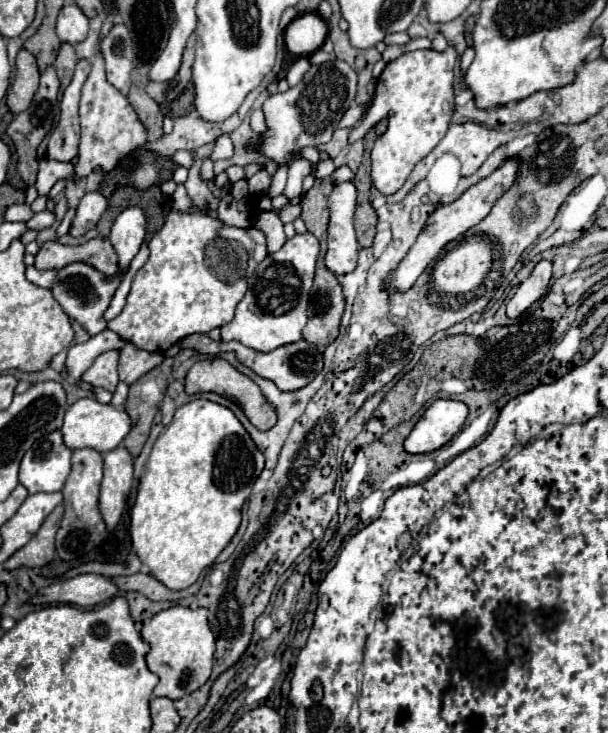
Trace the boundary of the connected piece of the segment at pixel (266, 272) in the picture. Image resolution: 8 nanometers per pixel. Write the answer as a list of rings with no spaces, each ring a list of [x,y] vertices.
[[[312,233],[294,235],[280,251],[270,253],[248,279],[248,291],[238,303],[234,319],[222,327],[222,341],[238,341],[262,353],[300,341],[302,329],[308,321],[308,293],[312,287],[318,253],[320,245]]]

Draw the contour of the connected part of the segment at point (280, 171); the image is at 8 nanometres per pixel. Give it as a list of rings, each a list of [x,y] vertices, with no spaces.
[[[281,166],[276,169],[276,173],[274,173],[274,179],[272,179],[272,187],[270,187],[270,198],[274,198],[283,193],[286,182],[287,182],[287,166]]]

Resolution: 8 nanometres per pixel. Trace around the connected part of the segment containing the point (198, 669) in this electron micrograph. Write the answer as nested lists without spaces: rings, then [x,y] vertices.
[[[170,607],[166,611],[160,611],[152,619],[144,621],[142,625],[142,639],[150,645],[150,653],[146,655],[148,669],[160,677],[154,695],[158,697],[168,697],[168,699],[182,699],[184,695],[190,695],[192,691],[200,689],[212,673],[212,657],[214,657],[214,635],[208,627],[208,609],[202,607]]]

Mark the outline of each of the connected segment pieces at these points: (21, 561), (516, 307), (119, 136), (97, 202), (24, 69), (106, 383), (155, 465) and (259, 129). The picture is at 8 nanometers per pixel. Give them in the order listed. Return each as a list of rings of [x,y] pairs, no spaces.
[[[58,505],[44,521],[40,531],[20,549],[16,551],[6,563],[6,569],[18,569],[18,567],[44,567],[54,557],[54,535],[58,531],[60,519],[62,519],[64,507]]]
[[[540,261],[530,277],[518,287],[514,297],[508,303],[508,317],[516,319],[520,313],[524,313],[532,303],[536,303],[546,291],[550,283],[550,273],[552,273],[552,263],[550,261]]]
[[[98,49],[92,71],[84,83],[82,99],[80,99],[80,125],[82,125],[82,137],[80,137],[80,155],[76,163],[76,175],[84,177],[92,173],[96,167],[104,172],[113,170],[122,157],[126,157],[132,149],[138,149],[142,143],[146,143],[146,129],[140,123],[138,115],[130,107],[128,99],[114,89],[104,71],[104,57]]]
[[[98,191],[86,193],[76,207],[76,215],[74,215],[72,225],[70,225],[70,235],[80,237],[80,235],[88,233],[92,227],[96,227],[96,223],[100,221],[104,211],[106,211],[104,195]]]
[[[22,49],[16,57],[16,77],[8,87],[8,95],[6,95],[6,103],[14,115],[28,109],[38,89],[38,79],[40,79],[40,73],[38,73],[36,57],[26,49]]]
[[[108,351],[94,363],[94,375],[88,375],[88,383],[114,391],[118,385],[118,351]]]
[[[194,399],[182,405],[166,431],[156,439],[144,477],[140,479],[136,503],[130,511],[130,537],[142,563],[150,567],[152,577],[162,581],[168,589],[186,589],[204,569],[208,569],[222,549],[230,543],[240,527],[240,511],[248,499],[254,481],[264,469],[264,455],[250,439],[236,415],[208,399]]]
[[[262,109],[252,111],[250,127],[252,127],[252,131],[254,131],[254,133],[264,133],[264,131],[266,131],[266,121],[264,121],[264,115],[262,115]]]

